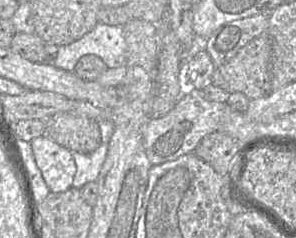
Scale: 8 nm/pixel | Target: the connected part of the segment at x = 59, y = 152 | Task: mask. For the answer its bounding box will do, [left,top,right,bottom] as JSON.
[31,136,76,193]

